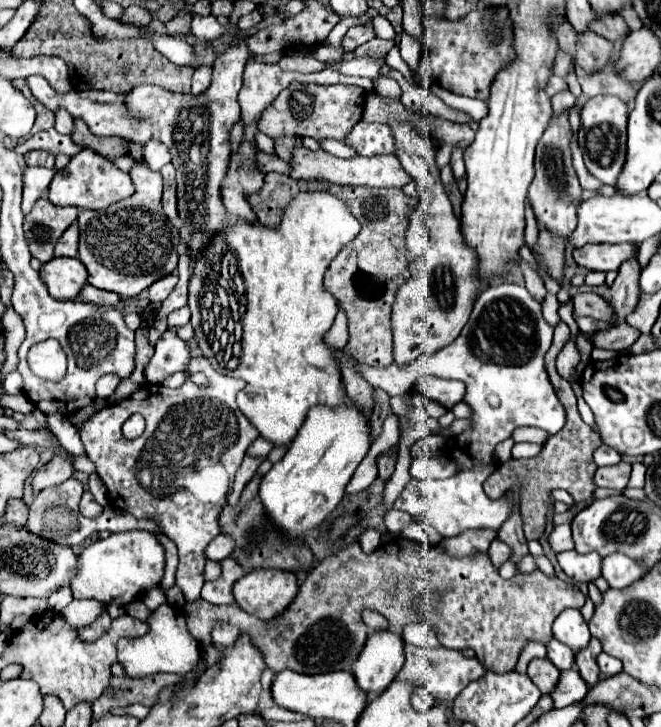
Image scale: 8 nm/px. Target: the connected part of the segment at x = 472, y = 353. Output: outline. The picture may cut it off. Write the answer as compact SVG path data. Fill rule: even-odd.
M501 283L477 297L461 335L441 351L423 355L407 365L391 363L383 369L355 363L355 369L363 379L373 388L385 390L390 397L406 393L425 375L451 377L467 385L465 403L473 409L473 425L457 435L455 443L461 449L457 449L459 453L451 453L461 471L443 481L411 479L395 499L395 509L409 513L415 521L433 525L441 537L455 537L467 529L497 531L501 527L509 515L509 503L503 497L499 501L489 501L483 491L483 481L497 469L497 465L493 465L495 445L509 439L517 427L531 425L555 435L565 425L565 409L555 395L543 363L551 339L553 327L543 319L541 305L529 291L513 283Z

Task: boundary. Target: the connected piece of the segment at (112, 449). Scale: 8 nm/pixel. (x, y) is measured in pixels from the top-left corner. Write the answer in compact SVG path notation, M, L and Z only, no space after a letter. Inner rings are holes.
M205 357L191 359L187 371L205 373L211 385L201 389L187 379L177 389L167 389L159 385L157 395L155 395L155 385L145 385L137 389L131 397L115 405L107 405L95 417L85 421L81 427L81 439L85 445L87 457L95 463L97 473L107 487L107 497L109 497L111 507L121 509L121 511L131 511L131 515L135 515L137 519L155 519L165 531L165 535L177 545L179 567L175 573L175 583L181 587L185 601L197 601L201 587L205 583L203 549L219 535L217 517L223 505L227 503L227 495L231 493L235 471L239 469L247 447L259 437L259 431L251 427L251 421L237 407L235 397L243 389L241 379L227 377L215 371ZM133 413L141 413L147 425L141 437L125 439L121 433L121 427Z

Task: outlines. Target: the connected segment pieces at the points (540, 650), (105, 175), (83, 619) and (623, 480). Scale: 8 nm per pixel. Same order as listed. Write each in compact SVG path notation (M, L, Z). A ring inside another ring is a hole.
M529 641L529 643L523 647L523 653L519 653L519 661L517 661L515 671L517 671L517 673L525 673L531 659L535 659L535 657L545 657L545 655L547 655L547 651L545 651L545 645L543 645L543 643Z
M83 149L81 153L71 157L71 161L65 169L59 169L55 173L55 179L51 181L47 199L59 207L77 207L77 209L99 211L99 209L107 209L111 203L131 197L133 191L135 191L135 187L133 187L133 181L129 179L127 173L117 169L105 157L93 153L91 149Z
M83 599L83 601L71 601L63 611L61 615L67 617L67 621L73 625L73 627L83 627L83 625L89 625L97 613L101 613L103 605L99 605L99 601L89 601L89 599Z
M623 459L621 463L611 467L599 467L595 473L595 485L623 491L627 487L629 475L631 475L631 463Z

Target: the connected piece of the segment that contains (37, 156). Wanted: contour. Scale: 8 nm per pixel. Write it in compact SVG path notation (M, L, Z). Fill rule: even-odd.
M29 151L25 155L25 163L33 167L53 167L55 165L55 155L49 151Z

